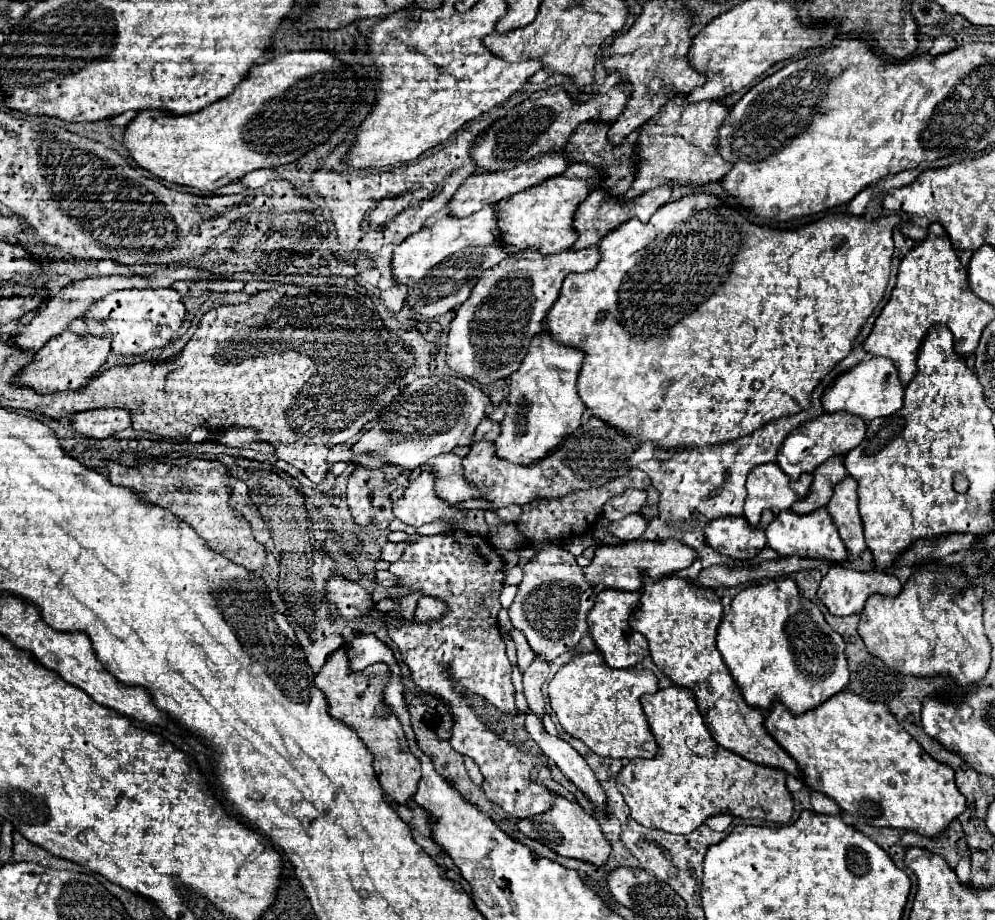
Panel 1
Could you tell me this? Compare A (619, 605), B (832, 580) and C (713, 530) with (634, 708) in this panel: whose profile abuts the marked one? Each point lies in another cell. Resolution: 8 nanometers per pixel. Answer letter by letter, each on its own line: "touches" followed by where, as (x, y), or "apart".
A: touches (612, 666)
B: apart
C: apart

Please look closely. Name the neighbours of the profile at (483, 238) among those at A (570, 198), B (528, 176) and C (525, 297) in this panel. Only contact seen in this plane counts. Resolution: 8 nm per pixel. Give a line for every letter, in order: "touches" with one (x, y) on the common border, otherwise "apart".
A: touches (499, 231)
B: touches (470, 214)
C: touches (479, 277)

